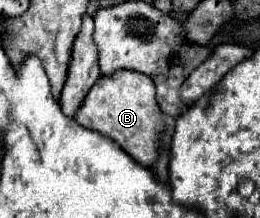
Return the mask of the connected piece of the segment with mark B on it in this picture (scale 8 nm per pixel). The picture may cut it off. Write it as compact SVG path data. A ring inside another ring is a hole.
M117 70L111 76L101 76L77 110L75 120L89 130L113 138L133 160L145 168L151 168L157 162L159 148L167 136L167 122L157 104L153 80L133 70Z

